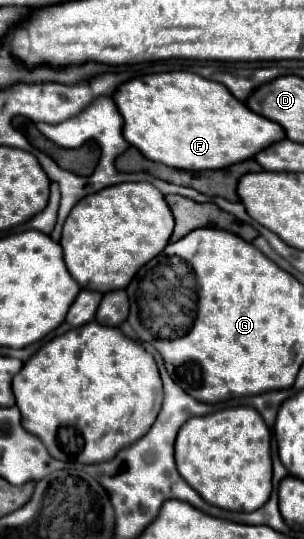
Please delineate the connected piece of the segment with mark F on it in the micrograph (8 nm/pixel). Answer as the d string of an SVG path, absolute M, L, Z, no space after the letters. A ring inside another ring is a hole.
M187 70L147 74L123 82L113 92L113 100L125 120L125 140L145 158L179 170L229 168L285 138L277 122L251 112L219 82Z

